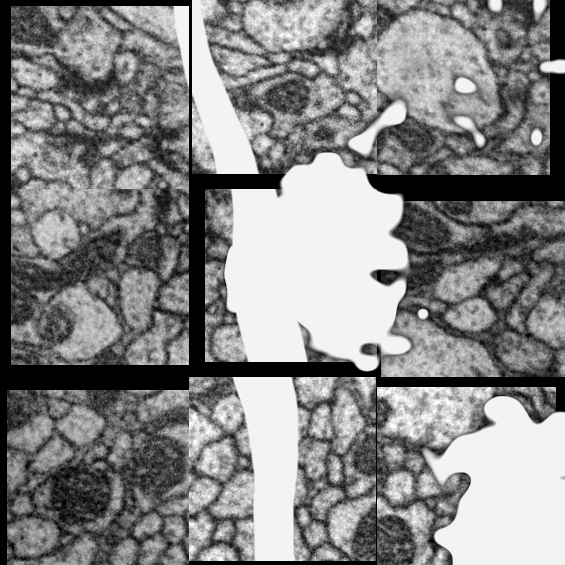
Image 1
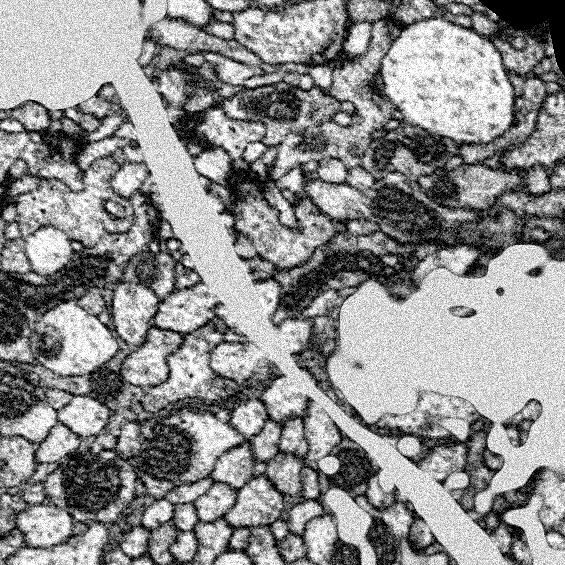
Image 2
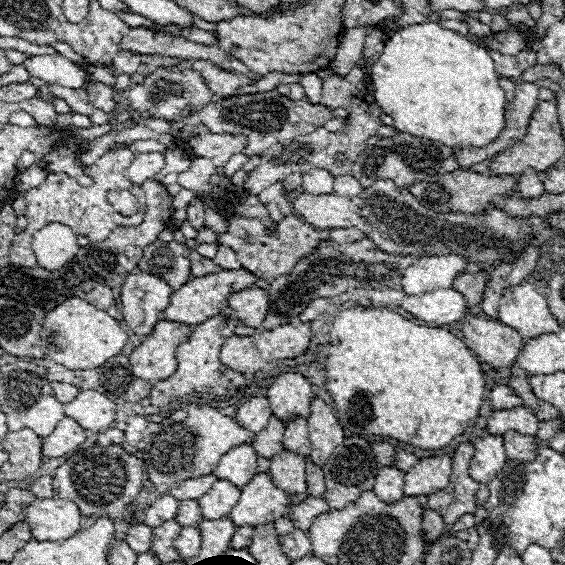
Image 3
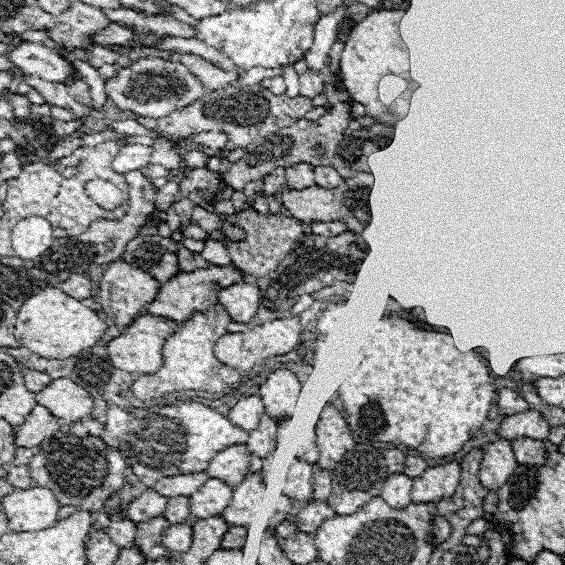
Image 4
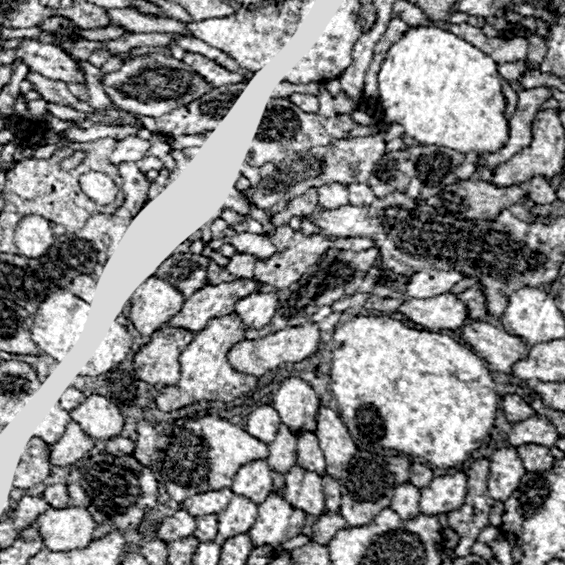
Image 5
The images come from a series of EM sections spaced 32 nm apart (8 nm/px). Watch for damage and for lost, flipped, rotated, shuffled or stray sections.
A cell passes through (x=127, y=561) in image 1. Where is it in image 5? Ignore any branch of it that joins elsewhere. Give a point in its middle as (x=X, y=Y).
(x=156, y=552)

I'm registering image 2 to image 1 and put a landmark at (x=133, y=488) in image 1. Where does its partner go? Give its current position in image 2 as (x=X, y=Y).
(x=145, y=476)

